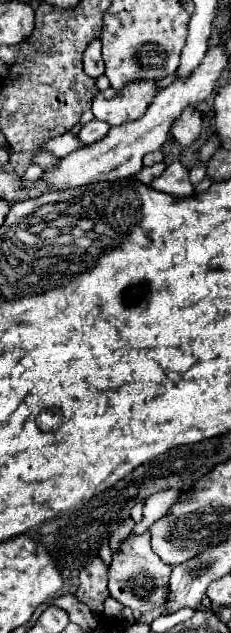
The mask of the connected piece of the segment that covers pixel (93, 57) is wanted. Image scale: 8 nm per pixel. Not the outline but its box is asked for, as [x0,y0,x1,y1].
[83,40,105,78]

